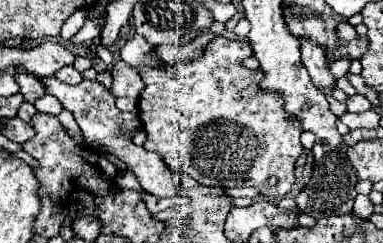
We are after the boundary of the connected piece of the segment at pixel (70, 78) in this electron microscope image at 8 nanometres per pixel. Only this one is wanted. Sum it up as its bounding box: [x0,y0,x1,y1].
[53,66,83,86]

